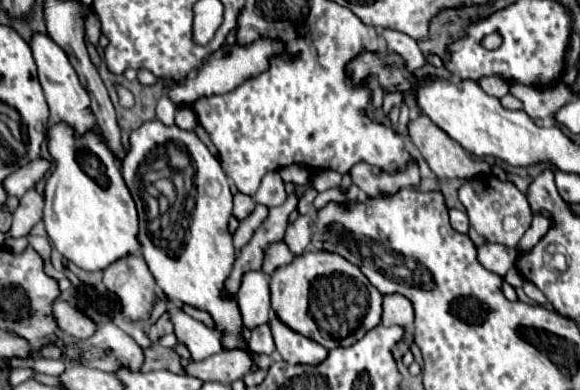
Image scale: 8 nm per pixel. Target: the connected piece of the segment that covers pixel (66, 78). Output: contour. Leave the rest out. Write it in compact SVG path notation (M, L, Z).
M41 32L31 36L31 50L33 50L37 70L39 70L39 82L43 86L45 100L47 100L49 110L51 110L51 120L55 120L55 122L63 120L63 122L71 124L77 134L83 134L87 130L101 132L97 118L91 112L89 94L81 86L81 82L79 82L77 74L73 72L73 66L69 64L69 58L65 56L65 52L61 48L57 48L57 44L53 44L53 40L49 40L47 34L41 34Z

